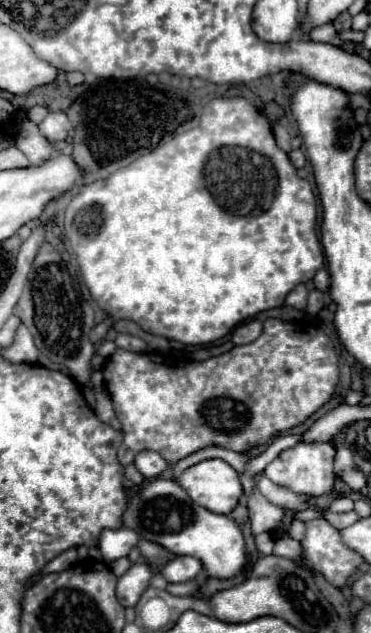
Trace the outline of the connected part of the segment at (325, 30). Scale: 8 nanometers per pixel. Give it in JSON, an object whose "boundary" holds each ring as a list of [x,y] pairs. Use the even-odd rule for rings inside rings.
{"boundary":[[[327,23],[327,25],[321,25],[321,27],[313,29],[309,37],[311,37],[313,41],[321,41],[321,43],[333,43],[335,47],[337,47],[337,45],[339,45],[339,47],[343,47],[343,45],[347,45],[347,43],[349,43],[349,41],[345,41],[345,39],[341,39],[341,37],[337,35],[337,31],[335,31],[335,27],[333,27],[331,23]]]}

